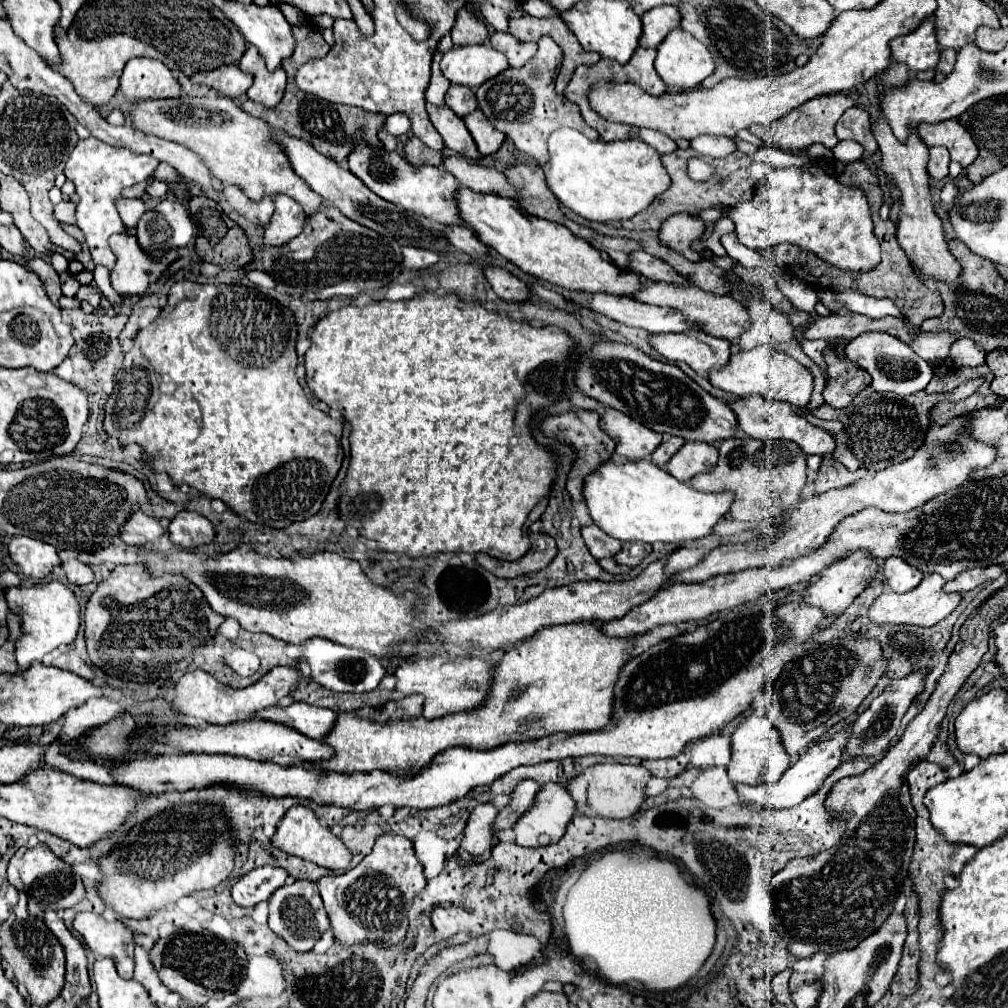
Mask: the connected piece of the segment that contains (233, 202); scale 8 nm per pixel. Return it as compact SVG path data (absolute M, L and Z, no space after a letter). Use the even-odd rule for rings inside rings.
M226 187L224 197L230 203L230 207L252 225L266 227L270 223L270 217L274 213L272 197L264 197L260 203L256 203L256 201L250 201L238 187Z

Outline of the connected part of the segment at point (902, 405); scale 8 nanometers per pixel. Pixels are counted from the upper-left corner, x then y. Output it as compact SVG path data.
M984 377L972 379L961 383L957 388L949 393L934 393L928 395L924 391L918 391L910 397L894 397L894 395L880 395L874 393L870 387L864 389L848 407L840 411L840 423L844 429L834 437L836 449L832 457L840 461L846 469L856 471L856 469L866 469L870 473L882 471L890 465L902 463L918 451L918 447L924 443L926 431L928 431L928 411L936 403L942 401L958 402L974 395L978 387L984 383Z

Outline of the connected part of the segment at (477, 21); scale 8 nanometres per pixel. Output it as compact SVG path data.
M462 7L458 11L458 19L452 27L454 45L480 45L488 39L488 29L484 21L470 9Z

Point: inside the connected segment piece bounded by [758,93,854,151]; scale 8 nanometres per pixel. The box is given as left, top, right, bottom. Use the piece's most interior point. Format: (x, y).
(813, 122)

